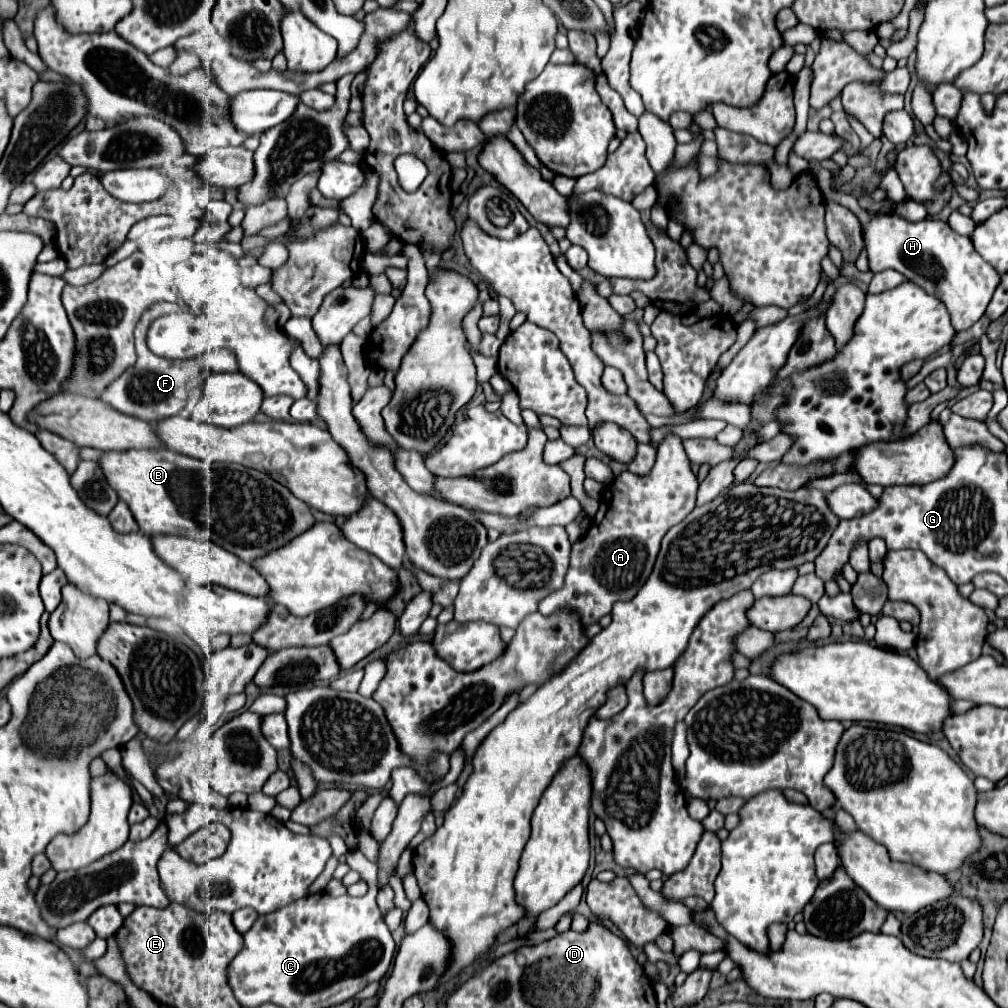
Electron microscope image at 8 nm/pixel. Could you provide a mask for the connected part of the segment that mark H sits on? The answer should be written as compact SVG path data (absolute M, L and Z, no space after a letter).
M872 214L872 222L862 234L866 240L870 270L882 272L892 268L930 296L944 302L956 332L972 328L984 316L994 290L1002 282L1000 272L990 262L980 258L980 254L976 254L972 242L966 236L952 232L952 228L942 220L926 218L914 224L898 218L896 214L880 218Z

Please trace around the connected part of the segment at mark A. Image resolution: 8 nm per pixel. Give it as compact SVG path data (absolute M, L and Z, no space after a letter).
M666 436L658 446L658 456L652 472L638 478L632 472L622 472L602 494L600 510L592 526L576 544L572 544L570 570L564 586L540 602L538 612L552 616L556 610L574 610L584 626L598 622L610 614L614 602L630 600L652 572L664 534L682 522L696 502L698 480L690 470L690 460L678 436Z

